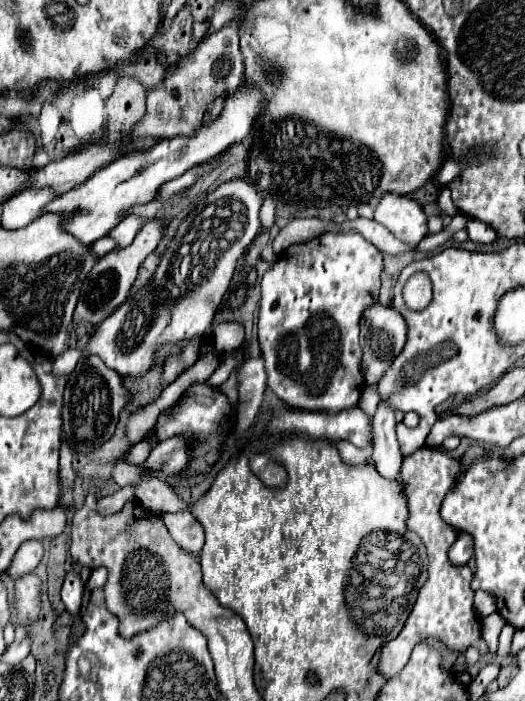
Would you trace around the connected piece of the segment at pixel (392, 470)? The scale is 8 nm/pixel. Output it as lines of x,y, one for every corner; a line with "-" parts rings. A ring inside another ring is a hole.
380,401
374,413
374,419
372,419
372,431
374,431
372,461
378,473
382,473
388,479
394,479
398,475
400,461
402,461
402,453
398,449
394,427
396,427
394,411
388,407
386,401

